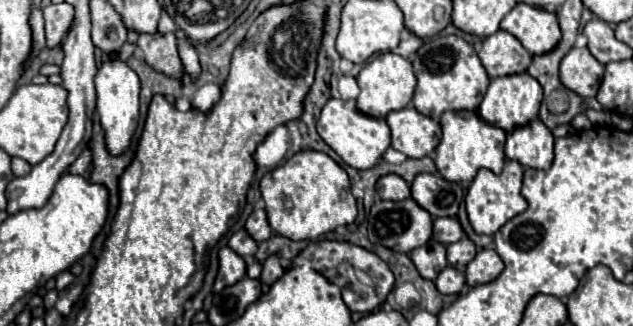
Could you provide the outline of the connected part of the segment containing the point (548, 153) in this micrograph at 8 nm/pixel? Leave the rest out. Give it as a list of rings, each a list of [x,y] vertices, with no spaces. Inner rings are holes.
[[[540,118],[508,132],[506,158],[528,168],[550,168],[554,160],[554,136]]]

